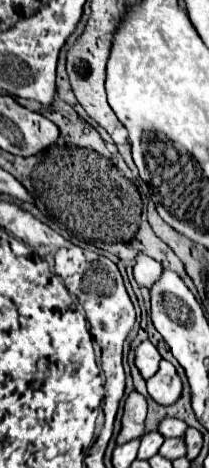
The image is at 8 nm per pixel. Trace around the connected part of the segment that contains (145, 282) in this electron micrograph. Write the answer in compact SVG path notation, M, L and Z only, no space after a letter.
M139 255L133 265L135 281L147 289L149 289L149 285L153 285L153 281L157 281L157 277L161 277L161 273L163 273L163 267L157 265L157 261L147 255Z

